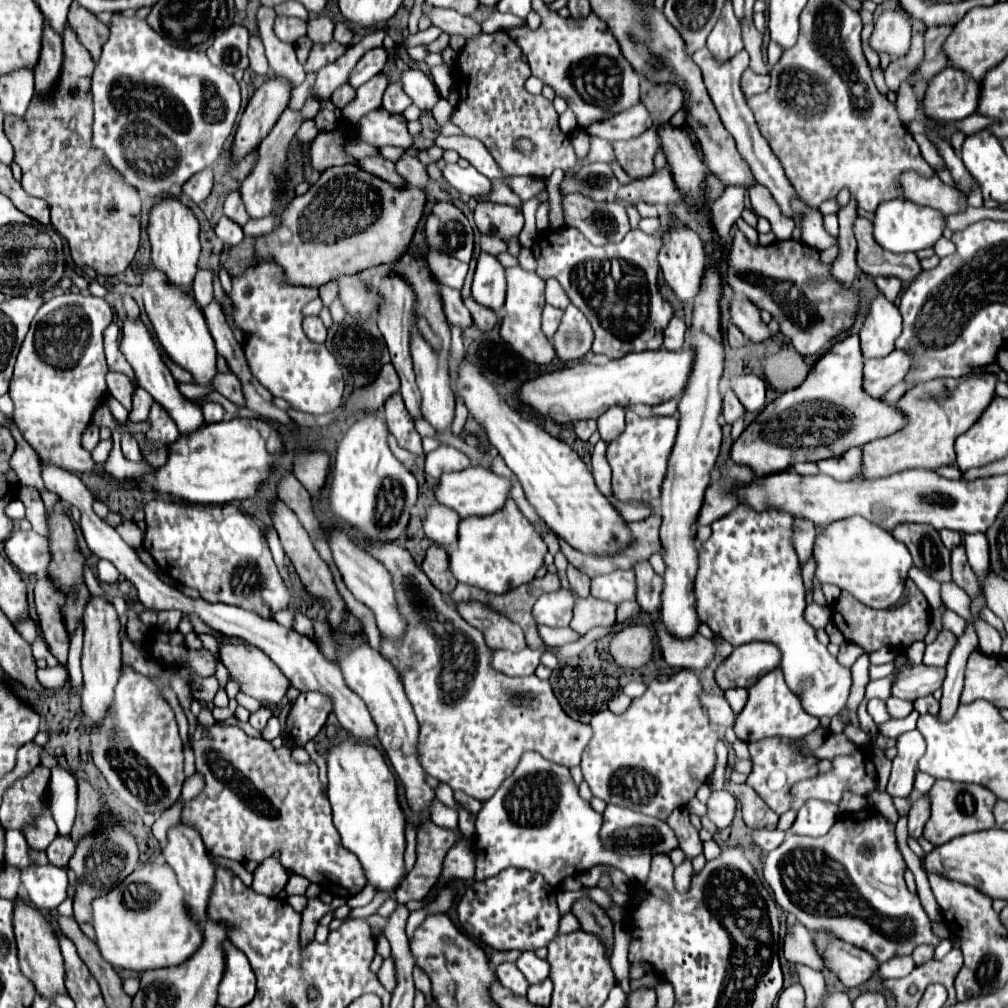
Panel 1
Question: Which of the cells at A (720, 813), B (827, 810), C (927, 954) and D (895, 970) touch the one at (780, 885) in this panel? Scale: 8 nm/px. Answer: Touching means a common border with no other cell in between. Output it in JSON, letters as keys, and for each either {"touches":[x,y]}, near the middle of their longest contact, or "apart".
{"A":"apart","B":{"touches":[817,836]},"C":{"touches":[923,944]},"D":{"touches":[894,957]}}

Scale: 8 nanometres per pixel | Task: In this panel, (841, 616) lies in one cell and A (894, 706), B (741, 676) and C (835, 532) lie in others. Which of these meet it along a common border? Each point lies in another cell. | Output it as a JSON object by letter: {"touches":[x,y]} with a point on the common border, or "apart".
{"A":"apart","B":"apart","C":{"touches":[871,606]}}

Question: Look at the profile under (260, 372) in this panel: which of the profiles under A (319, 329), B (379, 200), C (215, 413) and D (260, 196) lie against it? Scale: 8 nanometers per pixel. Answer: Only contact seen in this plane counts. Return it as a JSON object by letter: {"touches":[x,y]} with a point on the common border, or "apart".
{"A":{"touches":[308,336]},"B":{"touches":[291,282]},"C":"apart","D":"apart"}

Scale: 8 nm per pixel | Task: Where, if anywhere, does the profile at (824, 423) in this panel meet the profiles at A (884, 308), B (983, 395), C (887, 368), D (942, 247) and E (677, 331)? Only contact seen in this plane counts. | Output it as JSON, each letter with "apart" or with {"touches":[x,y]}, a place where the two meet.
{"A":{"touches":[860,347]},"B":{"touches":[894,431]},"C":{"touches":[863,383]},"D":"apart","E":"apart"}

